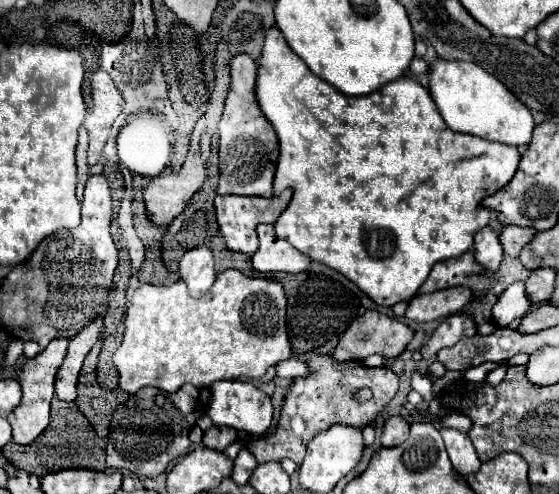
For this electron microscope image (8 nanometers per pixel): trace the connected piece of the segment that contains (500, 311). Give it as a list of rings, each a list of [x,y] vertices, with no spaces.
[[[515,282],[501,294],[497,304],[493,306],[493,316],[499,326],[513,326],[529,312],[529,308],[531,302],[525,296],[525,284]]]

